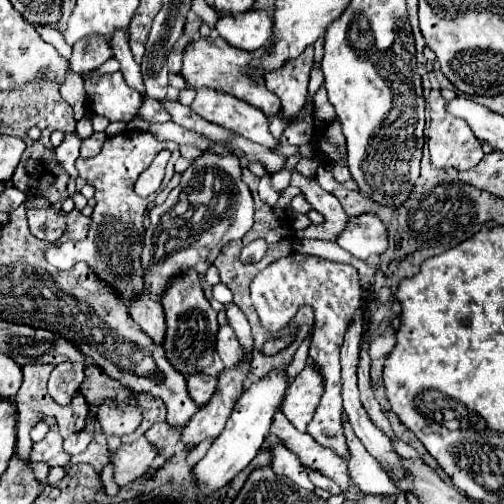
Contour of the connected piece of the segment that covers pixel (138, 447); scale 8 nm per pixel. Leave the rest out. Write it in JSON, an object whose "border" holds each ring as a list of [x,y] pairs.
{"border":[[[141,437],[129,445],[121,445],[117,455],[111,457],[115,463],[115,481],[119,487],[135,481],[149,469],[151,461],[157,457],[157,449],[149,445],[147,437]]]}

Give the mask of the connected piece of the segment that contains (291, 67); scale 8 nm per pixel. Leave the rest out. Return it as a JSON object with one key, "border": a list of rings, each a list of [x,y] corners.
{"border":[[[305,47],[305,51],[283,63],[281,69],[265,71],[267,89],[279,95],[283,107],[281,117],[295,117],[307,101],[307,85],[313,69],[313,47]]]}

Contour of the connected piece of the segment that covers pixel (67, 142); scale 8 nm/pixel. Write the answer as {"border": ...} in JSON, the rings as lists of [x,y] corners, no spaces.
{"border":[[[65,133],[65,139],[59,147],[55,147],[55,159],[59,161],[59,165],[71,175],[77,177],[77,169],[75,169],[75,159],[79,157],[79,145],[81,137],[77,133]]]}

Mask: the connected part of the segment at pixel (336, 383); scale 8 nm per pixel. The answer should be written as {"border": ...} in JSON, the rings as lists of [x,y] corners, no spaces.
{"border":[[[293,255],[271,263],[263,269],[251,283],[251,299],[255,303],[261,325],[269,333],[279,333],[289,325],[301,305],[311,305],[314,310],[315,331],[309,347],[308,356],[317,359],[315,365],[321,367],[325,377],[325,393],[317,407],[313,421],[309,423],[309,435],[323,447],[333,449],[339,457],[349,457],[349,447],[345,439],[345,409],[341,397],[341,365],[339,347],[343,343],[343,333],[351,323],[355,309],[359,309],[361,287],[359,275],[351,265],[341,265],[335,261],[325,261],[321,257]]]}

